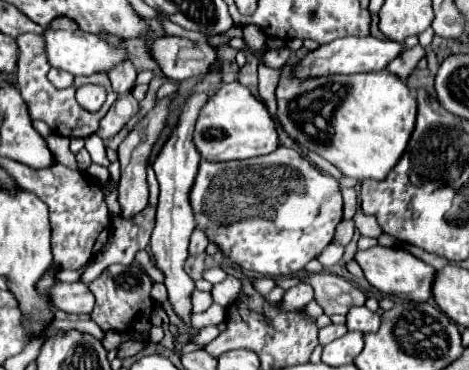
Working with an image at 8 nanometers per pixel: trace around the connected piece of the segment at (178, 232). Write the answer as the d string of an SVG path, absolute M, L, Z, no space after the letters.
M216 58L216 62L210 66L208 74L192 88L176 128L172 130L170 138L164 142L162 150L158 152L158 156L154 158L154 170L156 170L156 178L160 182L160 198L158 198L158 212L156 212L156 228L152 232L152 240L150 240L150 248L152 248L152 256L156 260L156 266L166 274L166 288L168 288L168 296L170 302L176 310L176 314L184 320L184 324L190 328L192 334L196 334L196 330L190 324L190 312L192 312L192 304L188 294L192 294L194 290L194 282L192 278L182 270L184 260L188 258L188 240L190 234L194 230L194 222L192 222L192 208L188 206L188 190L192 188L192 180L196 178L196 170L200 164L200 152L196 148L196 144L192 142L192 134L194 134L194 126L198 120L198 114L204 106L204 102L210 98L210 94L214 94L220 88L222 82L222 74L220 74L220 60Z

